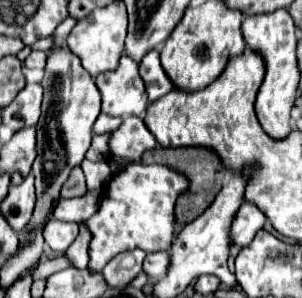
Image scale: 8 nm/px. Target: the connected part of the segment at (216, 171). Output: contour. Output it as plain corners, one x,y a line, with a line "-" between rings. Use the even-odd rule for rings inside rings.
153,148
149,152
145,152
145,156
141,156
141,162
143,164
163,164
163,166
169,166
173,168
175,172
183,174
189,182
189,188
187,192
183,192
179,198
177,198
177,204
175,204
175,222
177,224
187,224
191,220
195,220
217,196
217,192
221,190
221,184
223,184
223,166
219,164
217,156
209,150
201,150
201,148

